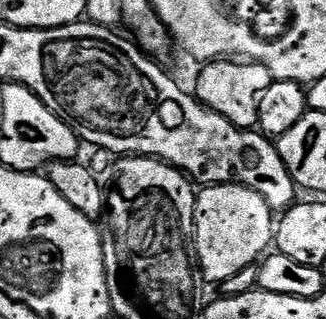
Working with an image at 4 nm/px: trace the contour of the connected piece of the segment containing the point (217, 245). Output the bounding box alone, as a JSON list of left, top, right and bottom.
[195,183,275,285]

